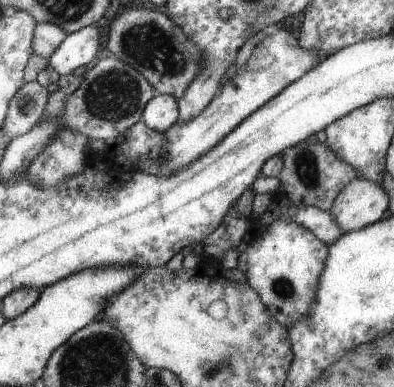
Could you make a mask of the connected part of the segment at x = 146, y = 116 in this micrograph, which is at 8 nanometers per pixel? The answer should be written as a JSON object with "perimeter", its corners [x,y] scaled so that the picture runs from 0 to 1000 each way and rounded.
{"perimeter":[[[396,243],[368,274],[358,313],[404,344],[419,344],[454,310],[449,258],[437,245]]]}

